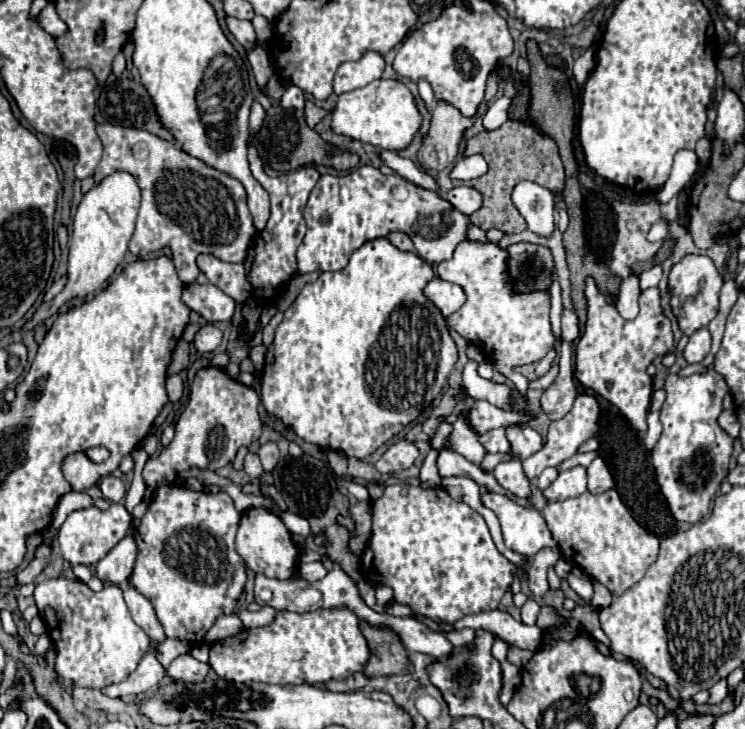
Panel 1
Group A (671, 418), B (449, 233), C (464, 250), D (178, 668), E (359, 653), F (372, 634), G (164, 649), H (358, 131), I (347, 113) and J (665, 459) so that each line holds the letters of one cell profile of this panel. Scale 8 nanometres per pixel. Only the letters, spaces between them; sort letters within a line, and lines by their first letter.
A J
B
C
D
E
F
G
H I

